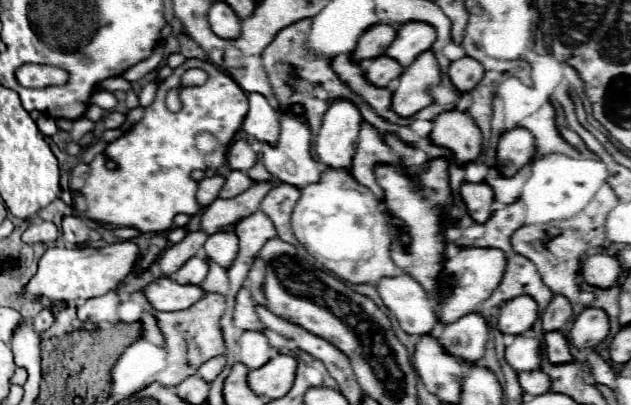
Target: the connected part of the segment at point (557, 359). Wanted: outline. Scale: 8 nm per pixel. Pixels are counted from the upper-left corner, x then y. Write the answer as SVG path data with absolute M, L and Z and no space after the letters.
M548 332L544 336L544 344L546 344L546 358L550 364L558 366L572 362L572 354L562 332Z

